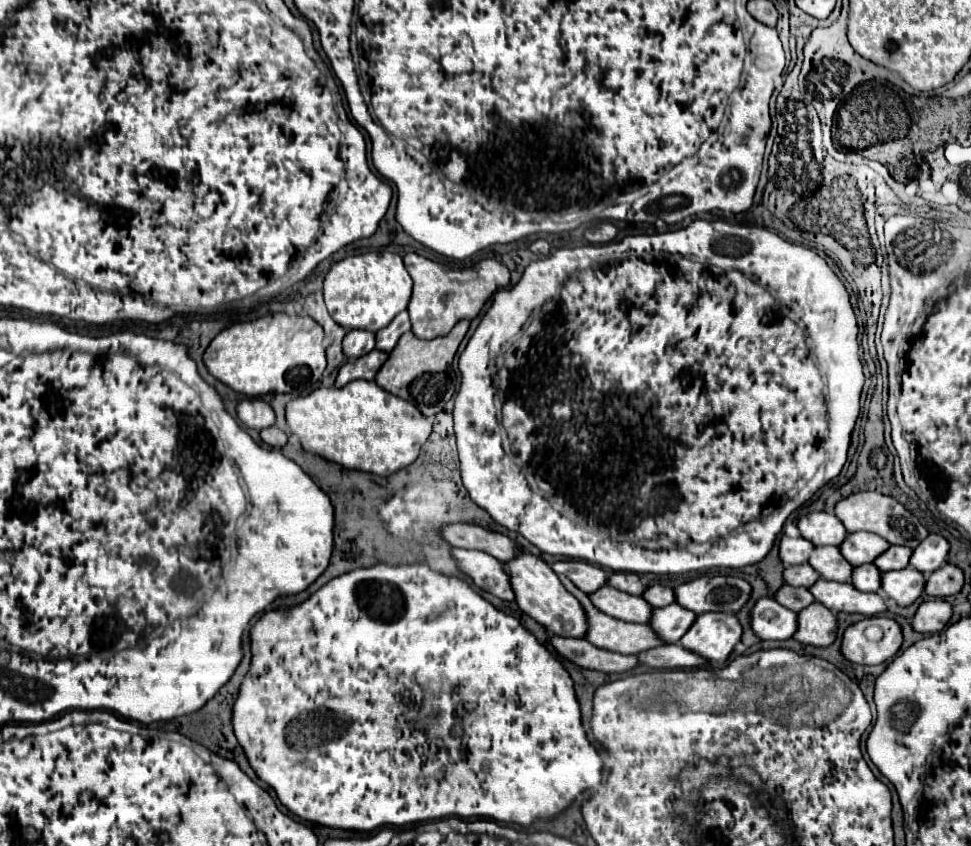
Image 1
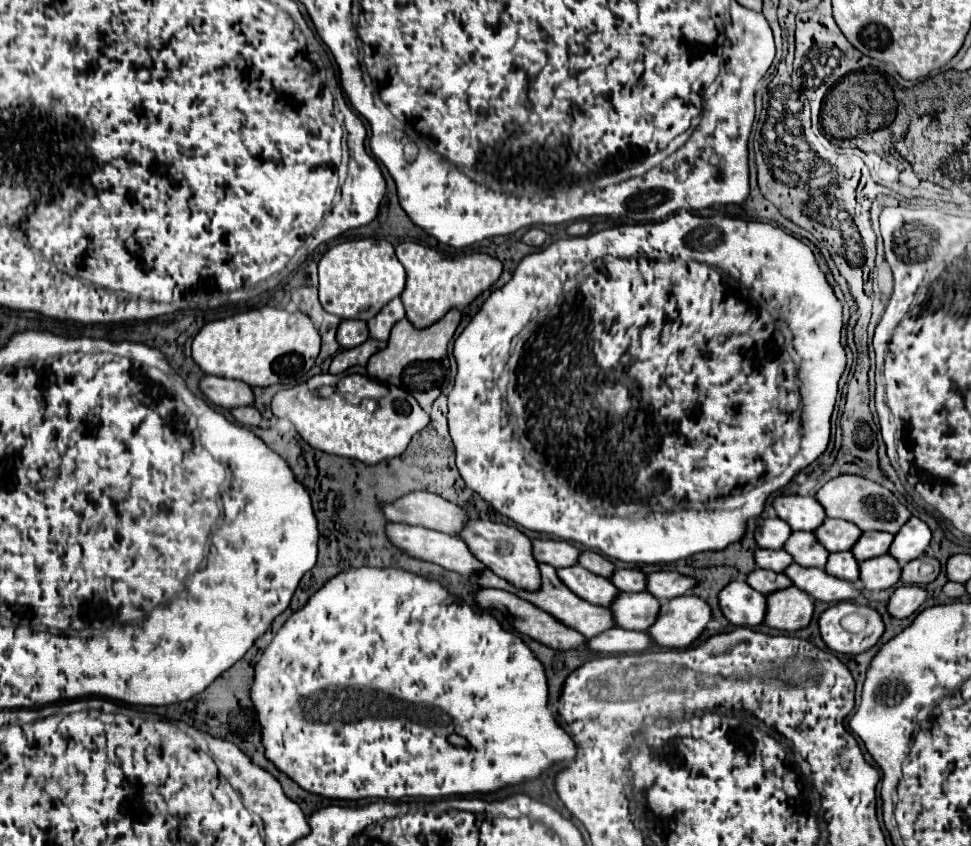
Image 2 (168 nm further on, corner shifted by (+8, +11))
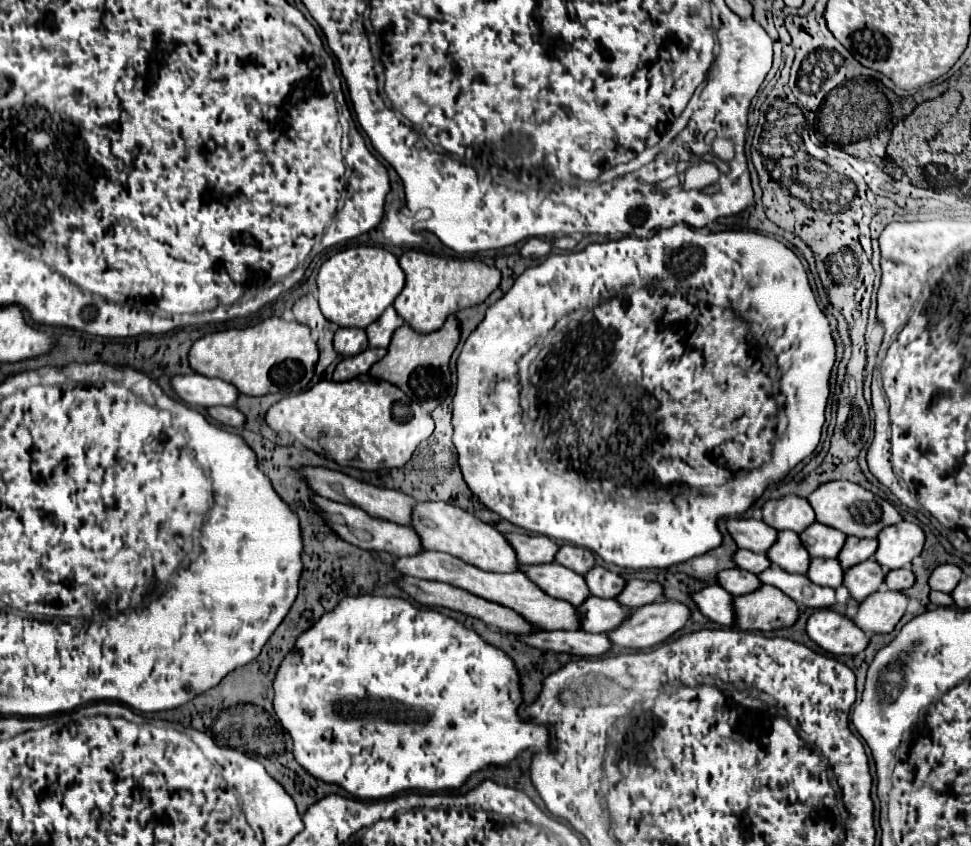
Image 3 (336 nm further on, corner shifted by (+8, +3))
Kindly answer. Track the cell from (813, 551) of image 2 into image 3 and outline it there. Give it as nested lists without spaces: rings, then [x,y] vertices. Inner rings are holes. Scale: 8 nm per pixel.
[[[779,532],[779,538],[769,548],[767,558],[787,572],[807,574],[811,556],[809,556],[809,552],[805,552],[805,546],[801,544],[801,540],[795,532]]]

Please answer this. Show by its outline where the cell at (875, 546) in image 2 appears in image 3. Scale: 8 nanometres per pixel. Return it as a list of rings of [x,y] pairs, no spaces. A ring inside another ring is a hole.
[[[849,536],[837,558],[841,560],[841,566],[845,570],[849,570],[855,564],[861,564],[861,562],[873,558],[873,552],[877,552],[877,540],[865,540],[865,538]]]

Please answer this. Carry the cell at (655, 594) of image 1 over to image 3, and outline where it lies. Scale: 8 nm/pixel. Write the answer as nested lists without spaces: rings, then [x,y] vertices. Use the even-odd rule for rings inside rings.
[[[601,566],[587,572],[585,580],[587,580],[587,586],[589,586],[591,594],[599,596],[599,598],[617,598],[621,588],[625,588],[625,584],[627,584],[619,574],[609,572]]]

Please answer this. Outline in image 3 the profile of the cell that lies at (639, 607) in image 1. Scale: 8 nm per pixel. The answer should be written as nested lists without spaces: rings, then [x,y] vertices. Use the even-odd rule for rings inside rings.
[[[537,564],[527,568],[527,576],[549,596],[567,600],[573,606],[581,606],[589,598],[585,578],[561,564]]]

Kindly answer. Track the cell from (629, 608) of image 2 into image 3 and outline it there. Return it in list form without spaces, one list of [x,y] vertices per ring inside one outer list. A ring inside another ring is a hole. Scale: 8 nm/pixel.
[[[591,596],[583,602],[583,606],[579,606],[579,614],[581,614],[581,628],[585,632],[597,632],[597,634],[605,632],[607,634],[613,628],[617,628],[621,620],[627,620],[631,610],[621,608],[617,600],[599,600]]]

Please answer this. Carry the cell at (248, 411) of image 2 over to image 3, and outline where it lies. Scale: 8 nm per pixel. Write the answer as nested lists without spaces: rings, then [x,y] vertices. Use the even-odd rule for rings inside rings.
[[[215,406],[215,408],[209,408],[209,414],[225,426],[231,426],[231,428],[243,428],[245,426],[245,416],[233,406],[231,408],[229,406]]]

